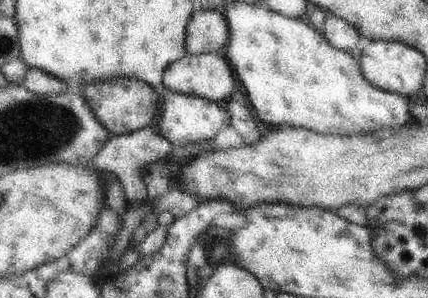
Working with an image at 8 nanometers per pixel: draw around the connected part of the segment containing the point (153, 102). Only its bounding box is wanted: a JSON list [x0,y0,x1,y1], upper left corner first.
[77,78,161,135]

